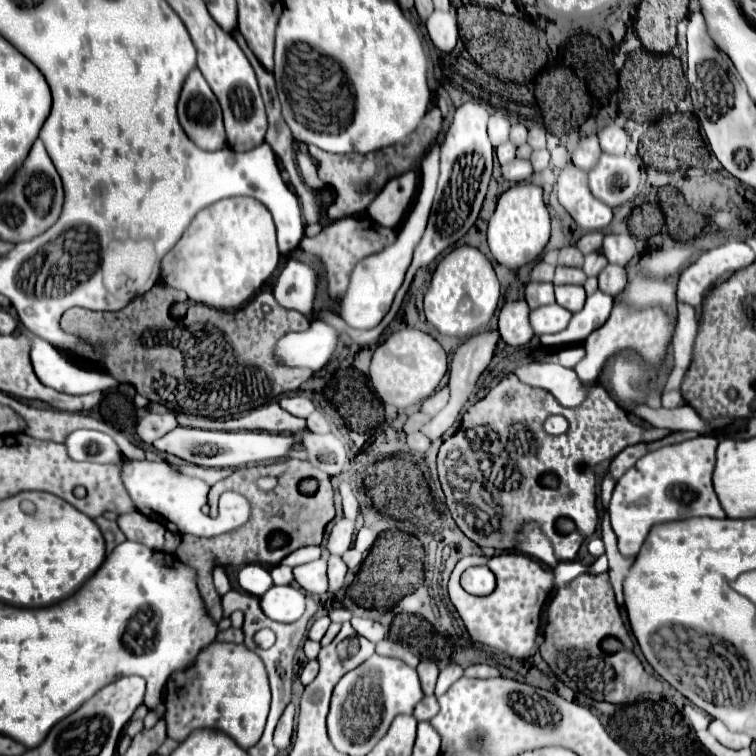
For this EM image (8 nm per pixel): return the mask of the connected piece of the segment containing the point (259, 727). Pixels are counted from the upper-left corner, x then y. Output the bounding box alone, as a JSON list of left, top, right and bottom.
[164,640,270,750]

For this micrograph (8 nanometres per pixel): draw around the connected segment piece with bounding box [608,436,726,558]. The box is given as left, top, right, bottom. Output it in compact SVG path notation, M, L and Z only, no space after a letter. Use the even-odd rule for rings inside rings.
M698 436L692 440L684 440L680 444L664 446L660 450L648 452L648 456L642 456L616 482L608 506L608 516L612 522L612 530L618 536L618 550L622 552L622 556L634 558L644 538L648 536L648 530L654 524L684 520L692 516L726 518L718 502L718 496L712 488L716 446L718 440L714 436Z

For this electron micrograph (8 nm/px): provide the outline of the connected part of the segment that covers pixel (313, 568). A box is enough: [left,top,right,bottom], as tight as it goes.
[294,560,328,594]

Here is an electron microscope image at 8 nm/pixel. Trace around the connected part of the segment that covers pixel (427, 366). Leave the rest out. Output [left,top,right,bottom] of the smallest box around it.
[370,328,446,408]

